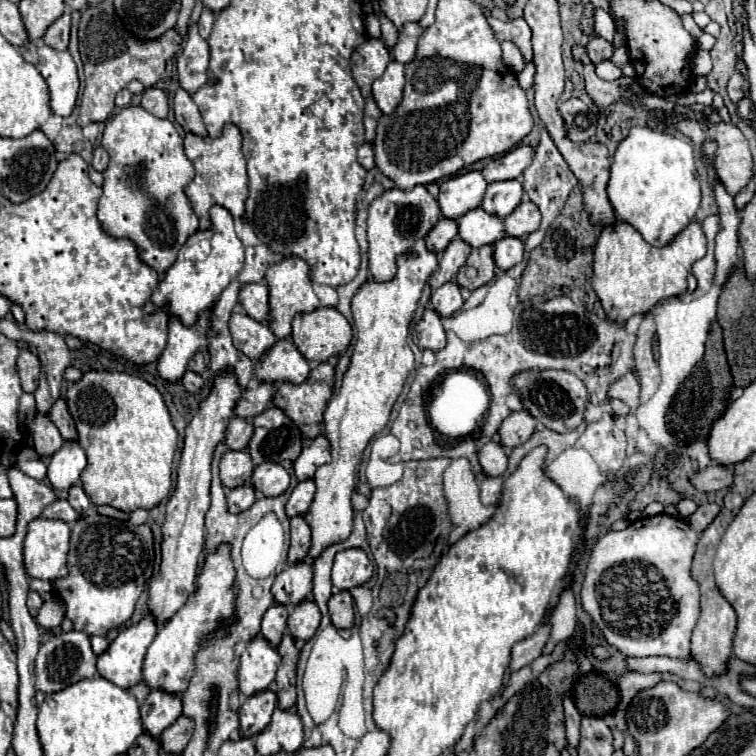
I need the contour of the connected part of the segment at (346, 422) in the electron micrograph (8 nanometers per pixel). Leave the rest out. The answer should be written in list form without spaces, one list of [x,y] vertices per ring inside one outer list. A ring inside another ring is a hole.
[[[418,240],[414,250],[398,260],[398,272],[392,282],[366,282],[352,298],[352,316],[358,338],[342,386],[328,400],[324,410],[324,436],[330,442],[332,462],[316,470],[314,502],[304,516],[306,524],[312,528],[312,546],[308,552],[308,558],[312,560],[320,558],[328,546],[346,540],[352,532],[352,496],[358,492],[356,464],[360,464],[366,444],[386,428],[390,410],[414,366],[414,356],[406,342],[408,328],[422,288],[436,268],[438,256],[426,250],[424,240]]]

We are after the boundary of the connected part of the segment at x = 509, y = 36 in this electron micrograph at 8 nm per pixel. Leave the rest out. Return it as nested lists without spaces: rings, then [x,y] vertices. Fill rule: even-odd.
[[[523,17],[513,19],[507,23],[498,23],[497,19],[494,18],[496,22],[492,22],[490,26],[492,26],[492,29],[494,30],[495,36],[498,36],[500,38],[500,42],[502,41],[512,41],[516,44],[516,46],[519,48],[519,50],[522,52],[522,55],[524,56],[525,62],[529,63],[533,59],[533,50],[532,50],[532,44],[531,44],[531,36],[532,32],[526,21]]]

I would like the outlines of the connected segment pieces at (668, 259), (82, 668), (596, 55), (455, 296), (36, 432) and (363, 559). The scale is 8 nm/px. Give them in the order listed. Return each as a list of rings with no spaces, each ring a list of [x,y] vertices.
[[[622,220],[602,228],[594,248],[592,286],[610,320],[624,324],[634,314],[646,314],[656,302],[686,292],[686,276],[692,264],[706,254],[702,224],[692,220],[672,242],[662,248],[650,246],[642,236]]]
[[[70,630],[48,638],[36,656],[36,690],[44,694],[60,692],[80,680],[96,676],[96,654],[92,652],[90,638],[84,632]]]
[[[599,36],[591,39],[586,48],[588,56],[594,64],[611,59],[614,53],[613,44]]]
[[[446,282],[446,286],[440,286],[438,290],[434,290],[432,296],[430,296],[430,302],[432,302],[432,308],[442,318],[450,318],[464,304],[464,300],[460,296],[460,288],[458,288],[456,282]]]
[[[36,416],[30,426],[30,434],[34,436],[34,446],[40,456],[54,456],[64,444],[58,428],[50,422],[48,416]]]
[[[350,548],[342,550],[334,558],[332,566],[332,586],[338,590],[350,590],[354,586],[362,586],[372,576],[372,564],[364,550]]]

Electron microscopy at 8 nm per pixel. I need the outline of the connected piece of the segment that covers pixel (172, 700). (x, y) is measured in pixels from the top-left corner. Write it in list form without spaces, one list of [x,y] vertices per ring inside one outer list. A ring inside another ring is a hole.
[[[152,690],[140,708],[142,728],[152,738],[158,738],[164,732],[164,728],[168,728],[180,714],[182,714],[180,696]]]

